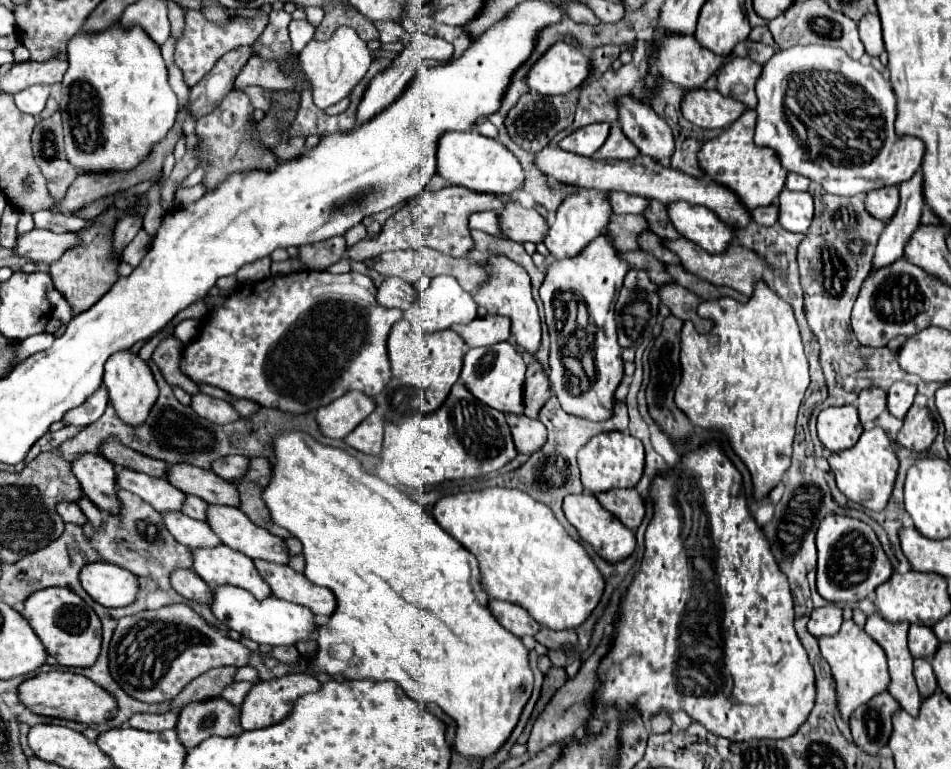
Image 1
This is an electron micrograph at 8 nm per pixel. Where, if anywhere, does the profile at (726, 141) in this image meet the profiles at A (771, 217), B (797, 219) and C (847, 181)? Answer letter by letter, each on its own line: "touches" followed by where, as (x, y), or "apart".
A: touches (763, 205)
B: touches (779, 193)
C: touches (767, 145)

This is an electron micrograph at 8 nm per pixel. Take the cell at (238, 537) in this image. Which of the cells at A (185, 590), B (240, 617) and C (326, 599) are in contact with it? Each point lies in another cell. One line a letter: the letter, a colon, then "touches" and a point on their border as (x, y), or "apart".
A: apart
B: apart
C: touches (270, 561)

